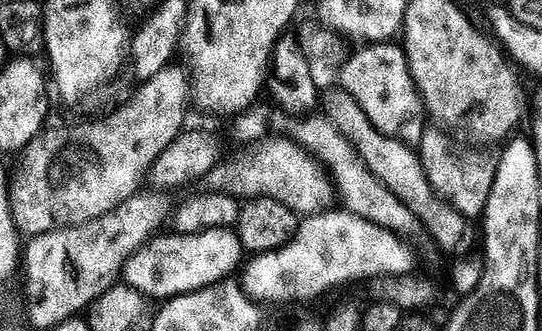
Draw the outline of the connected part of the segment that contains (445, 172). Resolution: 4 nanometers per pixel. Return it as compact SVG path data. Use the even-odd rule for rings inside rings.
M427 128L423 132L423 142L416 150L418 159L422 162L424 172L432 184L432 188L449 206L455 206L468 220L481 219L486 212L486 205L492 196L492 184L496 184L499 155L490 150L461 150L442 130Z

